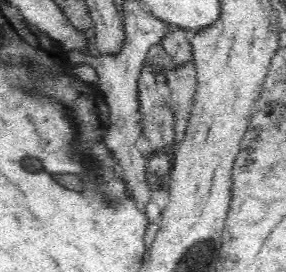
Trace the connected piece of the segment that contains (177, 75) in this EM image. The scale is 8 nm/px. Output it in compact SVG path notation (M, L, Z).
M192 61L184 67L165 69L165 76L172 91L174 103L175 130L174 147L182 143L187 123L193 110L193 99L197 90L197 71Z

